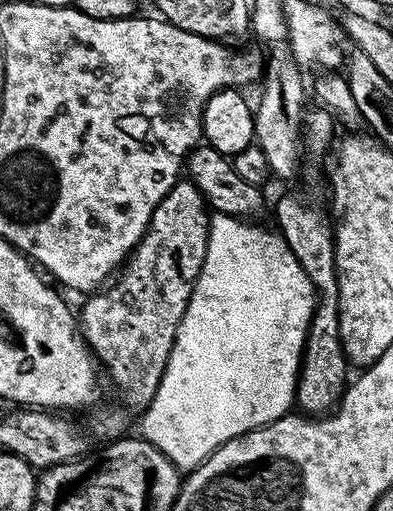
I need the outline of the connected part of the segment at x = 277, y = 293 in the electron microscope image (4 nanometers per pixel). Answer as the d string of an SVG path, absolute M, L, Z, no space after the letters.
M220 214L212 217L209 226L209 245L201 273L193 284L193 292L185 301L185 313L181 325L177 328L177 336L173 340L173 349L169 351L169 360L165 363L165 373L159 382L159 390L148 408L140 413L140 435L151 446L158 448L170 462L182 473L188 474L211 455L216 448L231 442L231 438L242 436L264 424L270 424L286 415L294 407L295 393L297 391L297 374L301 370L301 358L305 351L305 338L309 331L309 324L313 320L313 310L317 307L317 297L312 284L305 276L305 271L288 248L287 242L276 231L264 232L261 228L244 228L240 219Z

